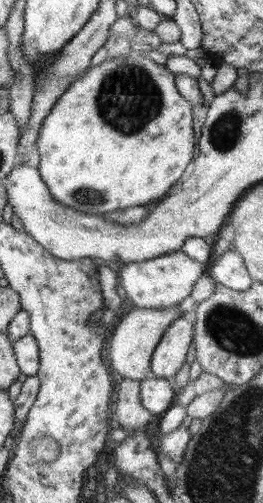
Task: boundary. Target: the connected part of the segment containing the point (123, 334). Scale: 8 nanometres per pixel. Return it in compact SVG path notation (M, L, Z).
M172 305L165 309L143 309L134 307L119 321L119 324L113 329L111 343L109 343L109 361L111 361L111 371L117 378L126 377L127 379L136 379L142 382L145 378L151 378L151 358L159 344L159 340L166 333L167 327L180 318L178 305Z

